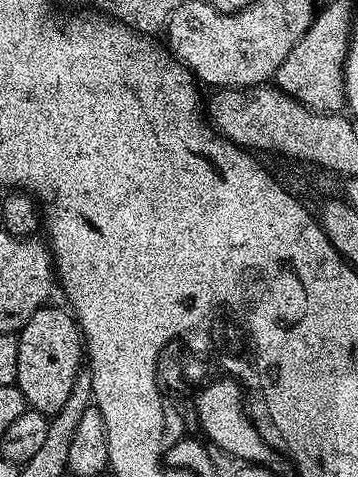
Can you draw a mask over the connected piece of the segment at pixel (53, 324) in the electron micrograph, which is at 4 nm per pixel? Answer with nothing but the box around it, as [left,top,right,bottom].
[16,307,83,415]

